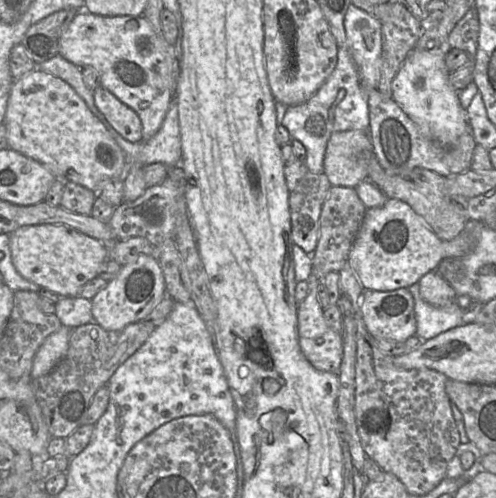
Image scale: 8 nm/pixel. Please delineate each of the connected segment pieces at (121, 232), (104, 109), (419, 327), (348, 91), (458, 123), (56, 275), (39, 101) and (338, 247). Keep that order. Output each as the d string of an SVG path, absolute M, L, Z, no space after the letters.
M180 165L175 166L169 168L167 177L162 183L147 187L144 194L136 200L131 202L123 201L115 207L109 226L116 240L144 237L155 247L168 238L174 238L178 213L184 207L187 183L188 180L183 168Z
M100 86L93 91L97 109L112 128L131 143L142 141L142 123L137 113Z
M418 283L410 286L408 290L414 298L415 336L422 341L431 339L452 328L475 322L477 313L468 312L467 306L472 300L468 296L457 295L451 304L444 307L434 307L420 297Z
M351 4L345 14L344 27L346 45L339 47L336 67L316 94L302 104L287 107L276 101L275 105L278 125L287 128L292 139L300 141L305 146L306 166L314 174L324 173L326 147L333 133L368 130L369 92L377 90L381 79L381 23Z
M448 42L430 50L415 48L392 81L393 100L424 134L431 134L440 144L454 144L470 129L466 109L461 106L457 91L449 83L450 71L445 56L450 49Z
M64 224L27 225L9 235L16 270L27 280L57 293L61 298L79 297L82 287L97 277L108 258L107 246Z
M37 68L14 81L3 123L10 149L40 162L65 182L71 181L98 192L98 186L104 179L120 178L126 172L126 156L103 122L91 112L68 83Z
M332 186L322 207L318 244L311 255L312 274L318 279L329 272L340 272L348 263L354 240L364 220L367 208L360 200L356 189Z

